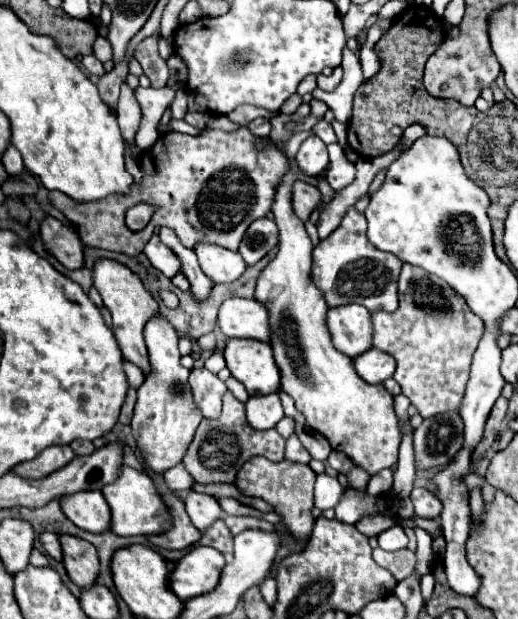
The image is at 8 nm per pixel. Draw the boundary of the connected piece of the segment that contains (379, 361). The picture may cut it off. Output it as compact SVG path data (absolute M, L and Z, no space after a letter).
M370 348L354 360L354 368L358 376L368 384L382 384L386 378L392 378L396 360L390 354L380 352L378 348Z

